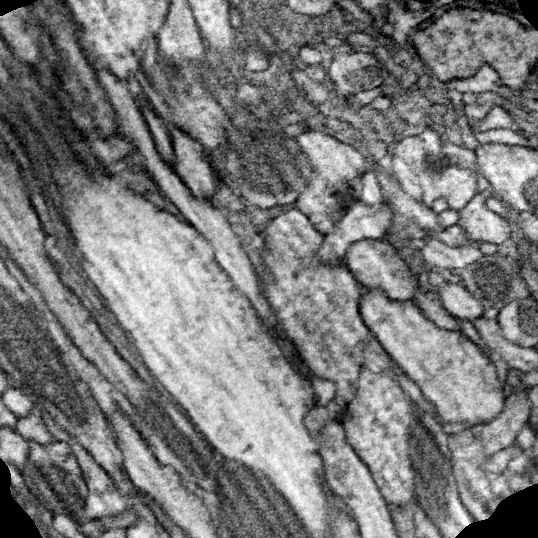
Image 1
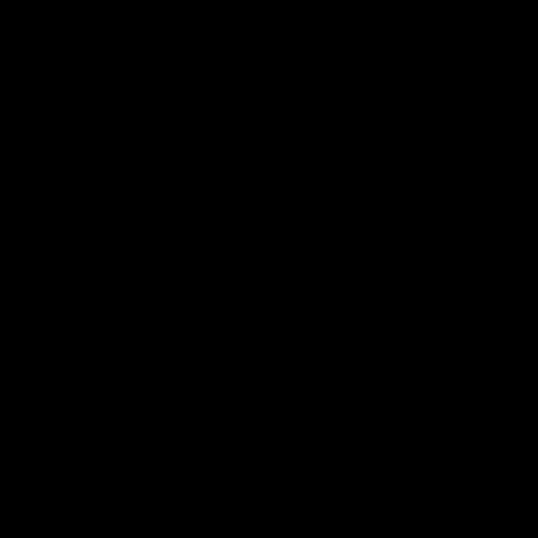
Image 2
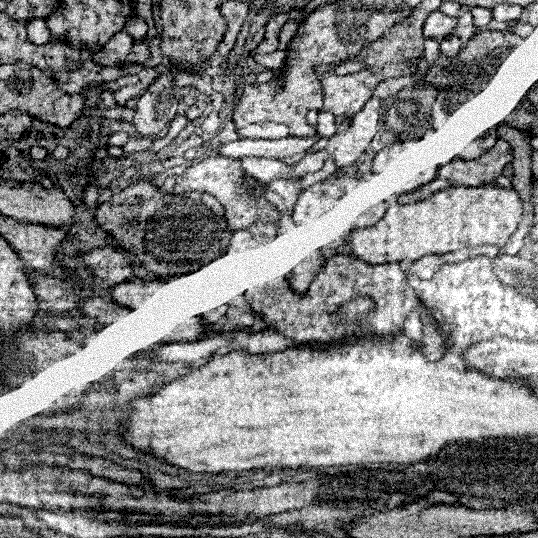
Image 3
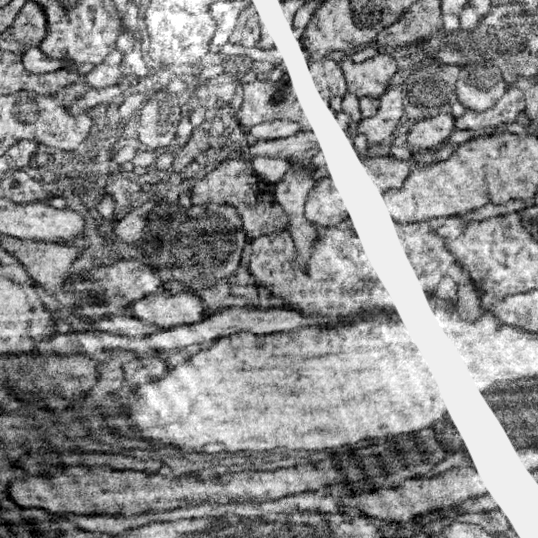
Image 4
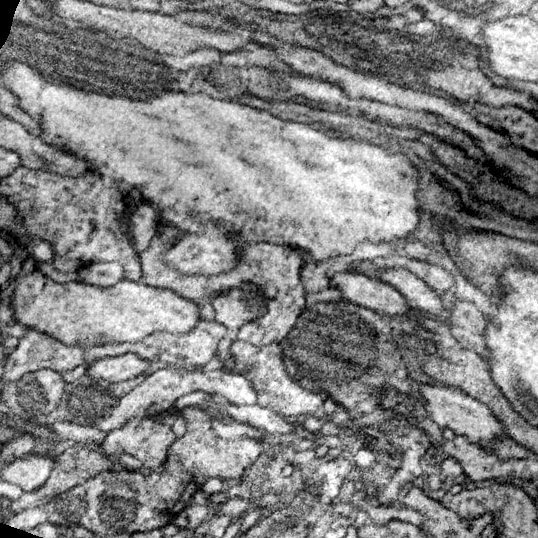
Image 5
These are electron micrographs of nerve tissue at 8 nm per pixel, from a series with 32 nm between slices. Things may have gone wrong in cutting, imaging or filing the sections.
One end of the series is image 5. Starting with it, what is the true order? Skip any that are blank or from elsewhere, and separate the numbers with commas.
5, 3, 4, 1

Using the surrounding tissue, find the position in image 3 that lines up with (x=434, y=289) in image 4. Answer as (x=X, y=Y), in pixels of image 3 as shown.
(x=400, y=330)

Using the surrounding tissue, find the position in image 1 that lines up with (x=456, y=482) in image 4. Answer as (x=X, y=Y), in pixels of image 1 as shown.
(x=191, y=509)

